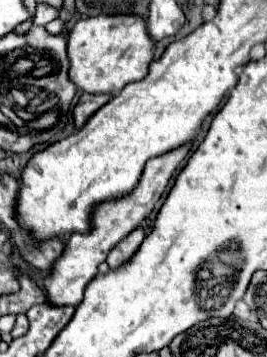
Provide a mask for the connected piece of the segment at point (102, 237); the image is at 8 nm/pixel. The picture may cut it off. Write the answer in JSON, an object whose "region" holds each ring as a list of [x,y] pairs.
{"region":[[[183,144],[181,148],[173,148],[173,152],[165,152],[165,156],[157,156],[149,160],[143,168],[137,188],[133,188],[125,196],[119,196],[117,200],[107,200],[105,204],[97,204],[97,208],[93,208],[89,234],[73,232],[65,244],[63,254],[57,258],[57,262],[53,264],[53,270],[45,278],[45,292],[47,292],[49,304],[77,306],[83,300],[83,290],[95,278],[97,266],[105,262],[109,250],[119,240],[123,240],[129,232],[133,232],[151,214],[153,206],[159,202],[161,194],[165,192],[175,168],[181,164],[181,160],[187,156],[189,150],[191,150],[191,144]]]}

